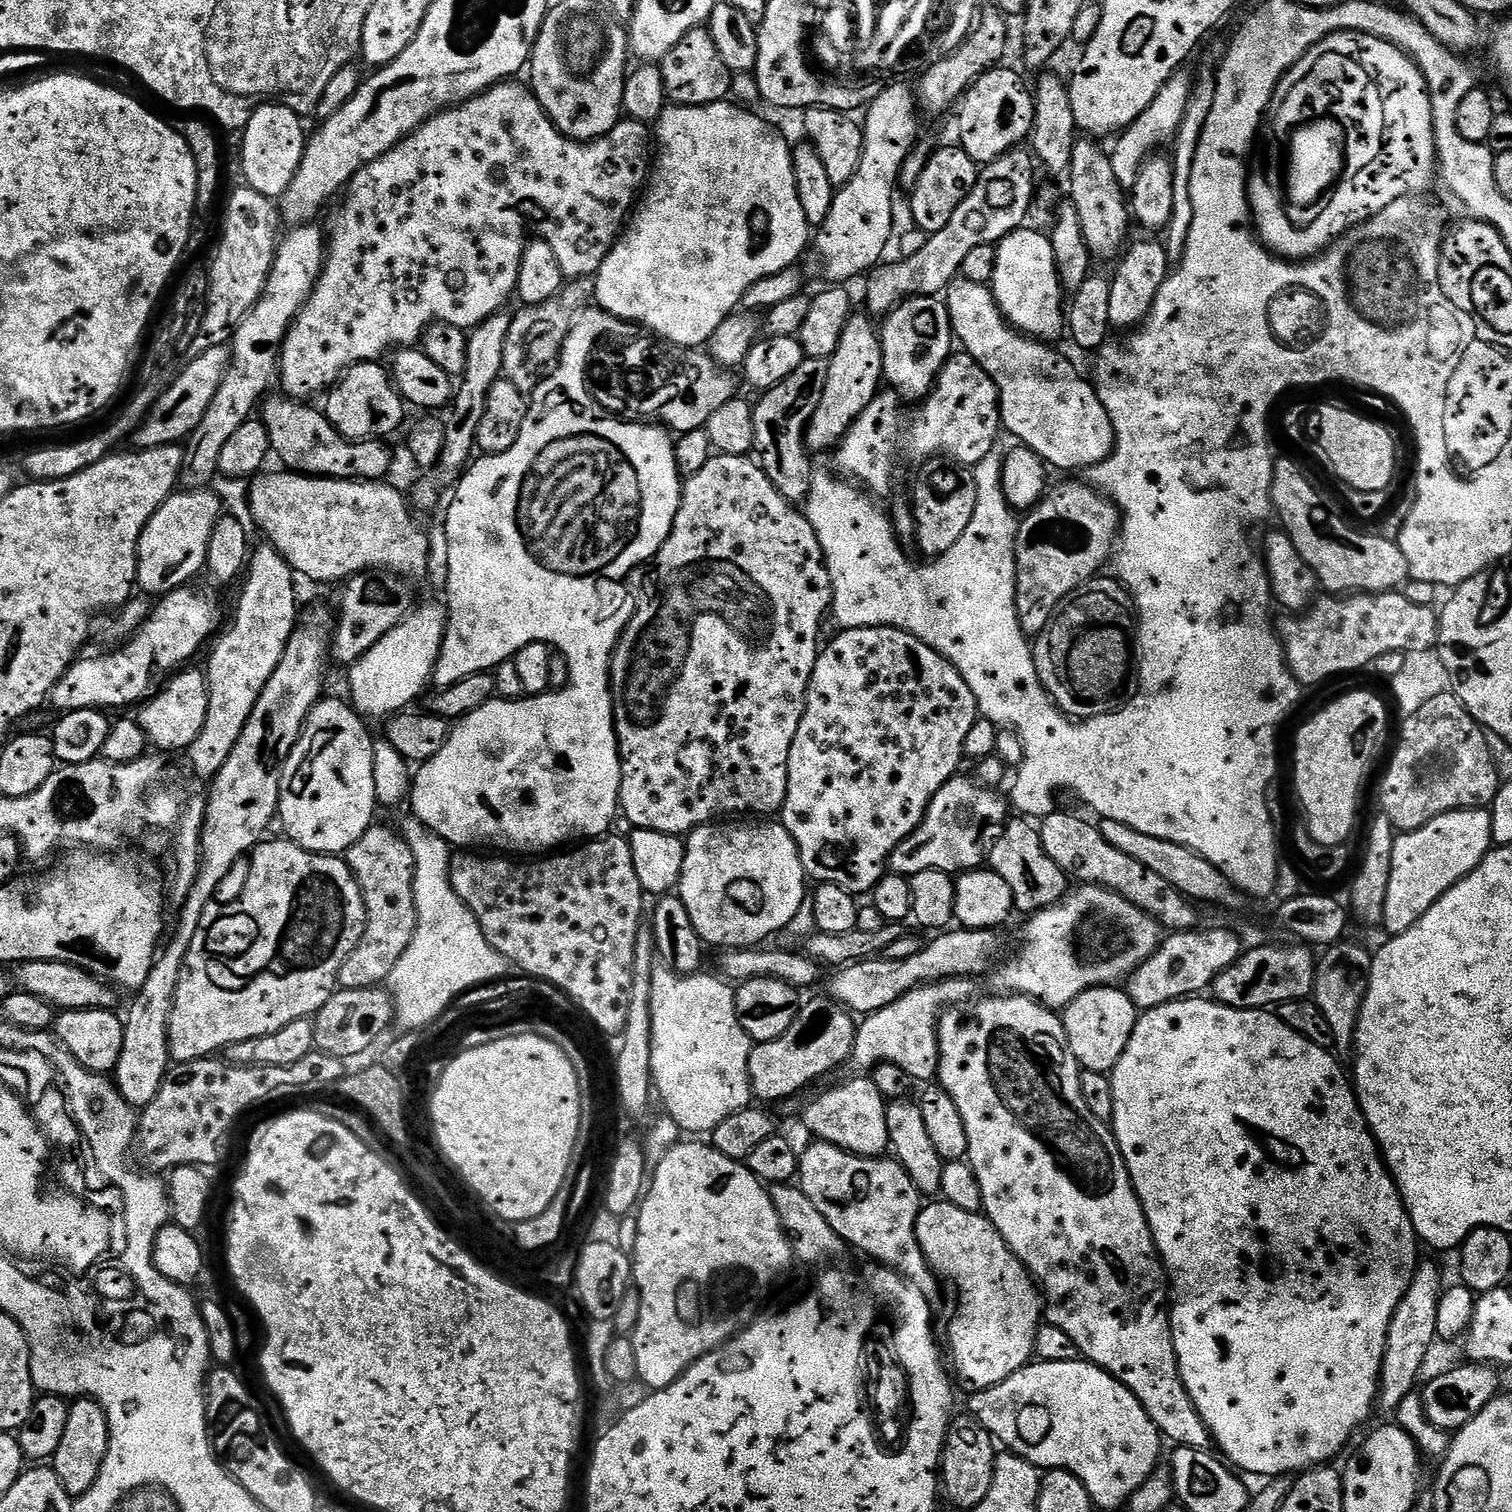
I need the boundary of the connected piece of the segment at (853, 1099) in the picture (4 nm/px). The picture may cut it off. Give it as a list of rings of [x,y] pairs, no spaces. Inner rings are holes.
[[[864,1074],[855,1078],[814,1097],[804,1108],[804,1128],[819,1143],[833,1144],[856,1156],[884,1156],[890,1148],[886,1130],[888,1104],[871,1078]]]

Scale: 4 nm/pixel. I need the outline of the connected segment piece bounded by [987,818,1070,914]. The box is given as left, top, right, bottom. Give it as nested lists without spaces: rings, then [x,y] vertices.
[[[1024,818],[1009,819],[1000,837],[992,843],[987,858],[991,871],[997,872],[1002,882],[1010,886],[1015,911],[1024,912],[1023,914],[1041,912],[1056,904],[1070,888],[1069,877],[1044,853],[1039,831],[1028,824],[1031,823]]]

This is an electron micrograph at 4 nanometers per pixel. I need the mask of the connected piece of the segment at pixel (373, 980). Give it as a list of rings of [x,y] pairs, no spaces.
[[[373,826],[366,830],[366,834],[362,834],[362,838],[358,838],[358,842],[352,844],[346,853],[346,859],[364,899],[366,926],[358,946],[354,946],[354,950],[346,958],[346,962],[342,962],[336,975],[336,982],[340,988],[349,988],[350,990],[379,988],[387,981],[394,966],[398,966],[398,958],[402,958],[402,954],[406,954],[406,946],[410,946],[410,938],[414,938],[416,929],[415,856],[399,831],[391,832],[388,828]]]

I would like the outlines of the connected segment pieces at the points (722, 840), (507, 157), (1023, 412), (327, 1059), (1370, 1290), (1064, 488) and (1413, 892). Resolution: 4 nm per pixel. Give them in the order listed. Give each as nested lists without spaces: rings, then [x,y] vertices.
[[[736,822],[703,824],[702,827],[687,833],[687,852],[678,885],[680,901],[690,914],[690,922],[694,922],[694,930],[698,930],[705,945],[712,947],[713,944],[716,950],[755,948],[763,945],[767,936],[785,931],[806,897],[806,873],[800,861],[800,851],[783,823],[732,823]]]
[[[520,82],[495,84],[493,88],[479,92],[474,98],[457,104],[455,108],[446,108],[437,116],[431,116],[421,128],[414,130],[386,154],[382,154],[377,160],[358,170],[358,174],[348,181],[346,191],[343,193],[344,205],[336,216],[336,225],[333,226],[332,236],[330,232],[330,239],[326,244],[320,277],[316,280],[308,301],[296,316],[296,321],[284,336],[284,342],[278,353],[278,376],[280,372],[280,384],[285,388],[281,389],[289,397],[312,398],[308,396],[314,395],[315,392],[323,393],[339,384],[340,377],[353,364],[376,362],[381,359],[380,355],[383,352],[391,353],[393,350],[419,345],[424,331],[432,324],[437,322],[453,324],[471,330],[477,328],[483,320],[489,320],[495,312],[501,311],[507,305],[504,303],[510,298],[513,299],[524,245],[530,239],[524,216],[536,216],[535,235],[544,240],[550,246],[550,250],[554,250],[558,266],[562,266],[565,277],[592,278],[600,271],[602,262],[616,244],[650,175],[650,157],[654,152],[654,144],[650,139],[649,125],[624,118],[597,140],[587,142],[571,140],[553,126],[552,119],[544,113],[544,108],[536,101],[535,95],[525,85],[524,89],[522,85],[516,83]]]
[[[963,278],[953,280],[946,293],[946,303],[950,322],[952,323],[953,337],[958,341],[963,351],[994,382],[1000,395],[1000,423],[1003,431],[1017,436],[1019,443],[1029,448],[1036,456],[1044,461],[1045,465],[1056,468],[1081,468],[1087,470],[1102,462],[1112,453],[1116,444],[1114,426],[1110,422],[1110,414],[1106,414],[1106,406],[1098,398],[1091,379],[1080,377],[1080,372],[1060,352],[1055,352],[1055,347],[1029,338],[1023,332],[1016,331],[996,304],[992,297],[989,285],[975,284]]]
[[[314,1050],[306,1054],[298,1062],[294,1062],[288,1068],[282,1066],[270,1066],[269,1064],[234,1064],[227,1059],[205,1058],[186,1062],[185,1064],[173,1063],[168,1073],[164,1076],[162,1086],[158,1094],[154,1094],[154,1102],[150,1102],[139,1113],[136,1125],[135,1147],[139,1150],[140,1160],[145,1164],[147,1171],[152,1174],[168,1174],[176,1167],[187,1164],[207,1166],[216,1164],[220,1160],[219,1140],[236,1124],[236,1119],[247,1108],[268,1100],[279,1088],[300,1088],[303,1084],[328,1084],[334,1086],[346,1075],[345,1061],[331,1056],[325,1052]]]
[[[1204,998],[1172,1000],[1157,1008],[1147,1009],[1137,1019],[1134,1034],[1130,1034],[1130,1042],[1126,1042],[1126,1050],[1122,1054],[1122,1058],[1118,1058],[1115,1068],[1110,1073],[1112,1089],[1114,1090],[1114,1114],[1110,1121],[1110,1127],[1116,1134],[1120,1153],[1128,1167],[1128,1173],[1132,1179],[1132,1188],[1140,1199],[1145,1218],[1148,1219],[1148,1225],[1152,1231],[1152,1240],[1156,1243],[1156,1251],[1160,1253],[1160,1260],[1164,1263],[1165,1272],[1168,1273],[1172,1341],[1178,1358],[1180,1377],[1194,1402],[1194,1406],[1199,1408],[1200,1417],[1203,1418],[1204,1425],[1207,1426],[1209,1434],[1212,1435],[1215,1447],[1220,1447],[1224,1451],[1222,1453],[1223,1459],[1229,1465],[1239,1469],[1241,1473],[1249,1472],[1252,1476],[1264,1476],[1263,1478],[1303,1474],[1332,1462],[1332,1459],[1347,1446],[1352,1431],[1355,1428],[1362,1427],[1367,1422],[1372,1408],[1374,1412],[1374,1405],[1377,1403],[1380,1394],[1380,1374],[1384,1370],[1384,1351],[1388,1345],[1390,1324],[1398,1306],[1404,1301],[1406,1290],[1410,1286],[1418,1267],[1418,1259],[1416,1260],[1418,1237],[1410,1222],[1400,1192],[1396,1189],[1392,1175],[1388,1173],[1388,1168],[1384,1164],[1384,1157],[1380,1154],[1380,1148],[1376,1145],[1372,1131],[1368,1128],[1360,1104],[1356,1101],[1354,1085],[1349,1073],[1345,1069],[1344,1072],[1340,1069],[1339,1062],[1335,1060],[1337,1057],[1329,1049],[1318,1046],[1314,1042],[1302,1038],[1302,1034],[1290,1030],[1290,1026],[1286,1026],[1280,1021],[1279,1015],[1273,1014],[1271,1011],[1259,1008],[1227,1008],[1224,1004],[1216,1003],[1215,999],[1200,999]]]
[[[1060,484],[1049,491],[1044,499],[1027,513],[1025,520],[1019,521],[1016,529],[1016,613],[1024,635],[1035,638],[1058,605],[1078,586],[1093,579],[1104,563],[1109,563],[1118,543],[1120,518],[1122,512],[1117,505],[1102,492],[1096,491],[1091,484]]]
[[[1484,806],[1447,812],[1418,830],[1397,835],[1382,917],[1387,935],[1394,937],[1410,930],[1442,894],[1449,892],[1463,876],[1469,876],[1493,847],[1492,814]]]

